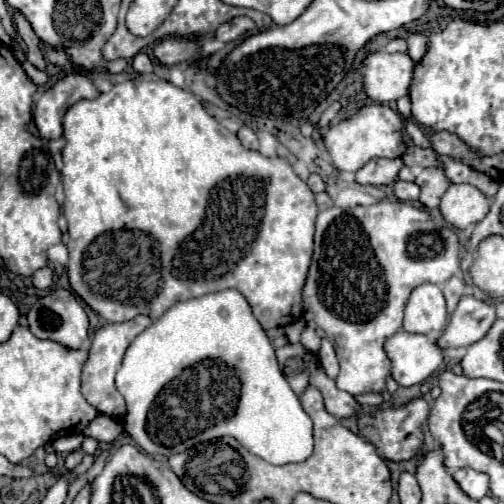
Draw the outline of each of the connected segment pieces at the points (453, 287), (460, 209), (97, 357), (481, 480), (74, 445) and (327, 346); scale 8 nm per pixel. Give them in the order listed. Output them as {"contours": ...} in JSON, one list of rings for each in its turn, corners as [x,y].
{"contours":[[[[454,276],[454,278],[450,278],[448,282],[442,284],[442,292],[444,292],[444,298],[448,302],[448,314],[452,314],[454,308],[456,308],[456,304],[458,304],[458,300],[466,292],[466,284],[460,278]]],[[[450,184],[440,202],[444,220],[456,228],[468,228],[488,214],[490,198],[472,184]]],[[[136,316],[128,322],[106,324],[100,330],[96,330],[92,344],[90,344],[90,350],[88,350],[88,360],[84,362],[84,368],[82,368],[82,394],[100,414],[114,416],[114,418],[122,418],[126,414],[126,402],[114,386],[114,374],[120,368],[120,362],[122,362],[124,352],[130,346],[130,342],[142,330],[146,330],[150,324],[152,324],[152,320],[148,316]]],[[[456,468],[456,470],[452,470],[452,476],[460,484],[460,488],[474,500],[484,498],[490,492],[488,476],[484,472],[478,472],[472,468]]],[[[72,434],[72,436],[62,436],[62,438],[56,438],[52,442],[52,448],[54,452],[74,452],[74,450],[80,450],[80,444],[82,444],[84,436],[82,434]]],[[[322,338],[322,348],[320,348],[320,364],[324,368],[324,372],[328,374],[328,378],[336,378],[338,374],[338,360],[336,360],[336,352],[334,352],[334,346],[328,338]]]]}

